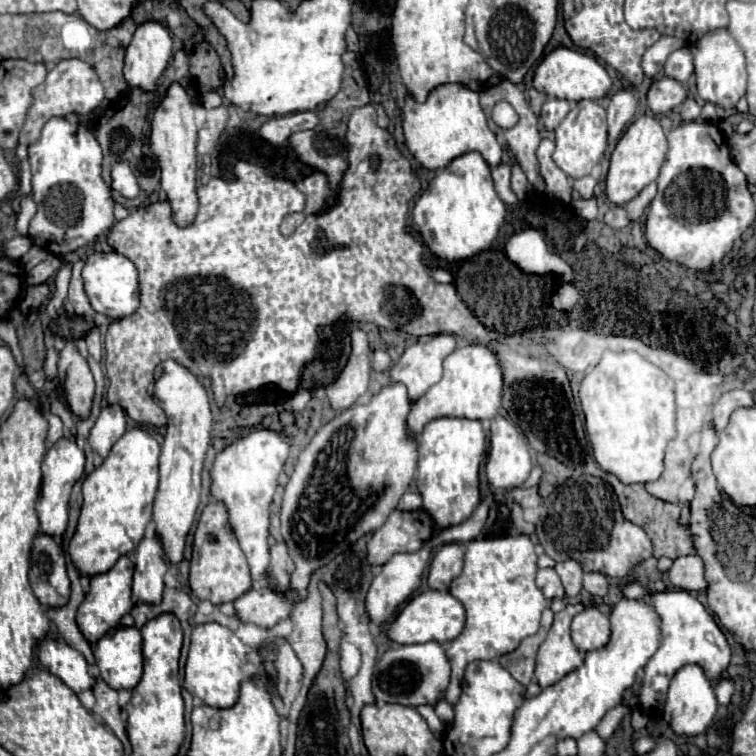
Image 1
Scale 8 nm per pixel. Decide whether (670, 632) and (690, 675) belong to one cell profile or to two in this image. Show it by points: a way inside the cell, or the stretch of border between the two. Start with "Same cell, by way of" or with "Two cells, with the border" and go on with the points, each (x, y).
Two cells, with the border (665, 713), (664, 707), (671, 680), (685, 666), (699, 666), (699, 668), (703, 669), (705, 676), (714, 683)

